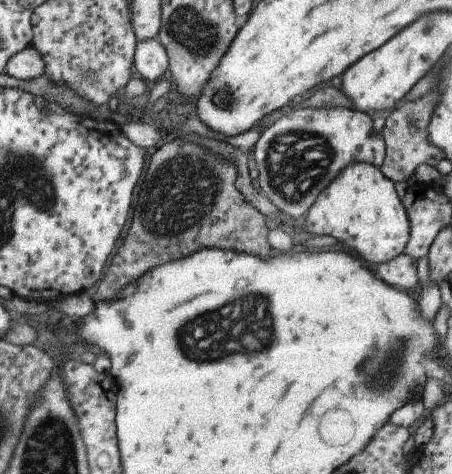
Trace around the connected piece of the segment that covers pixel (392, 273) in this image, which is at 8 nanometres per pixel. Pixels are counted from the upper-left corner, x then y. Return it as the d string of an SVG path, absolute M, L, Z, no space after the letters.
M406 252L390 261L377 265L375 273L390 285L402 290L412 292L420 285L416 260Z

